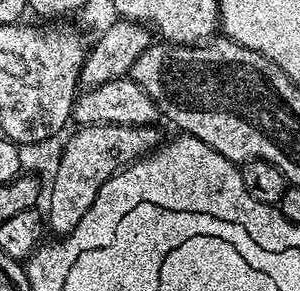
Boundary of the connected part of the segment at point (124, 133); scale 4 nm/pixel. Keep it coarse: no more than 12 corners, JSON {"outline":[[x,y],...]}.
{"outline":[[84,125],[48,185],[67,237],[104,182],[158,148],[154,125]]}

